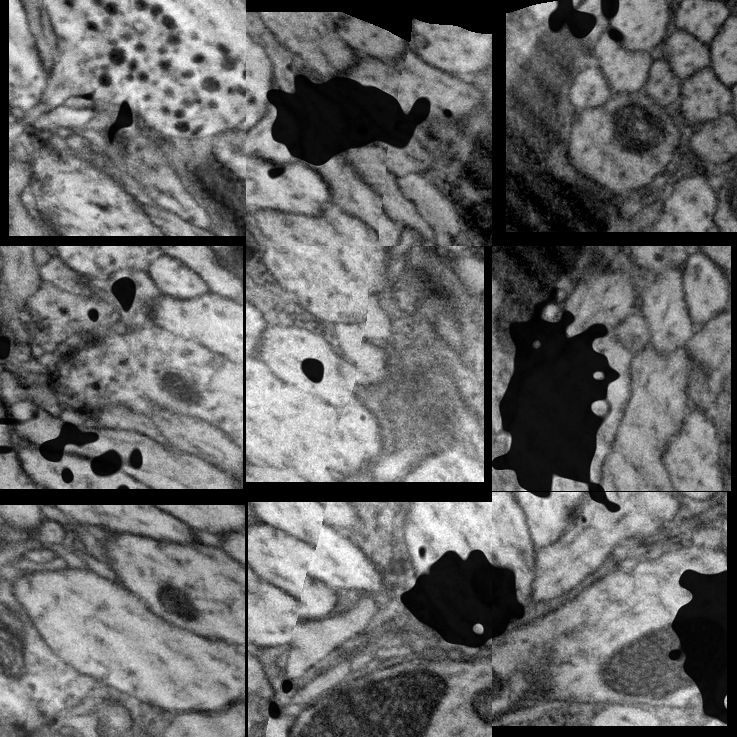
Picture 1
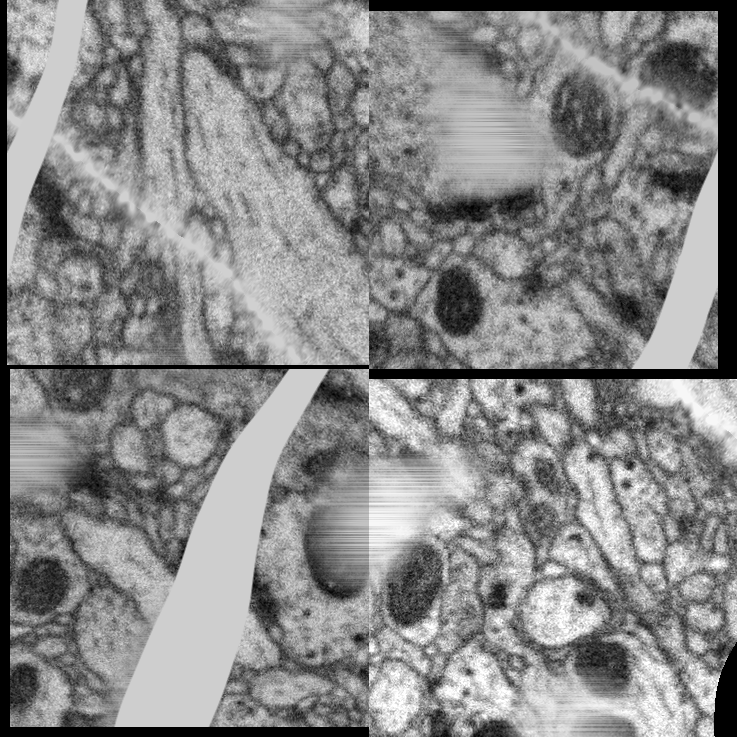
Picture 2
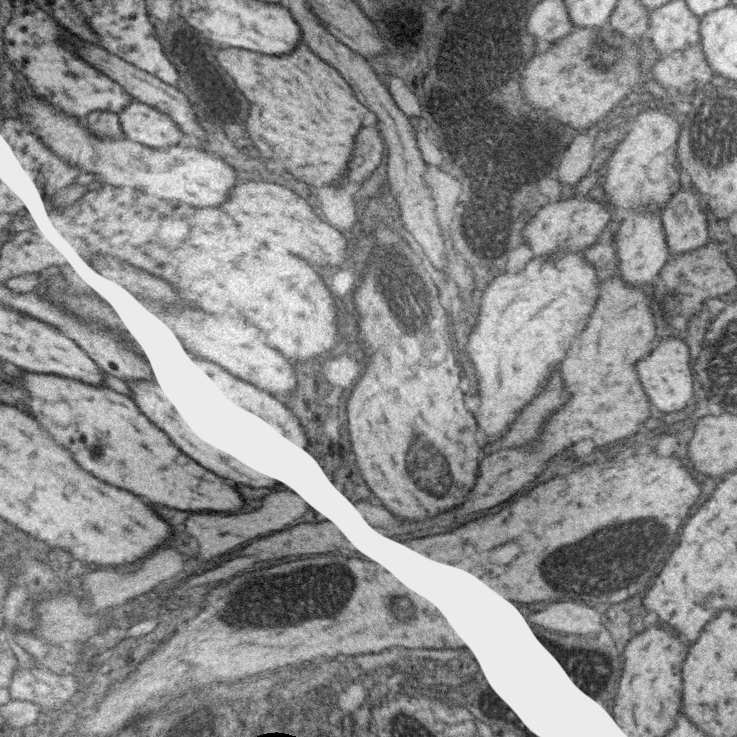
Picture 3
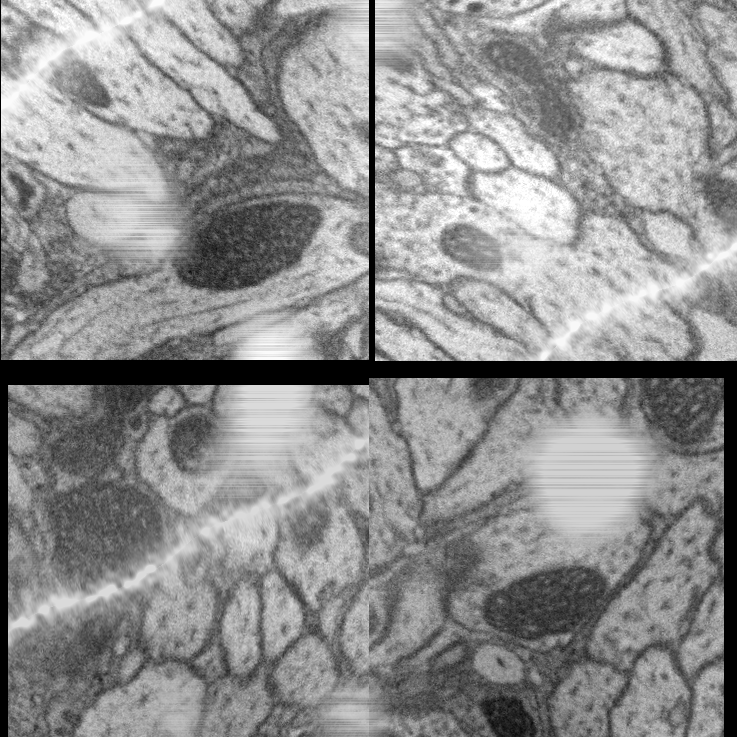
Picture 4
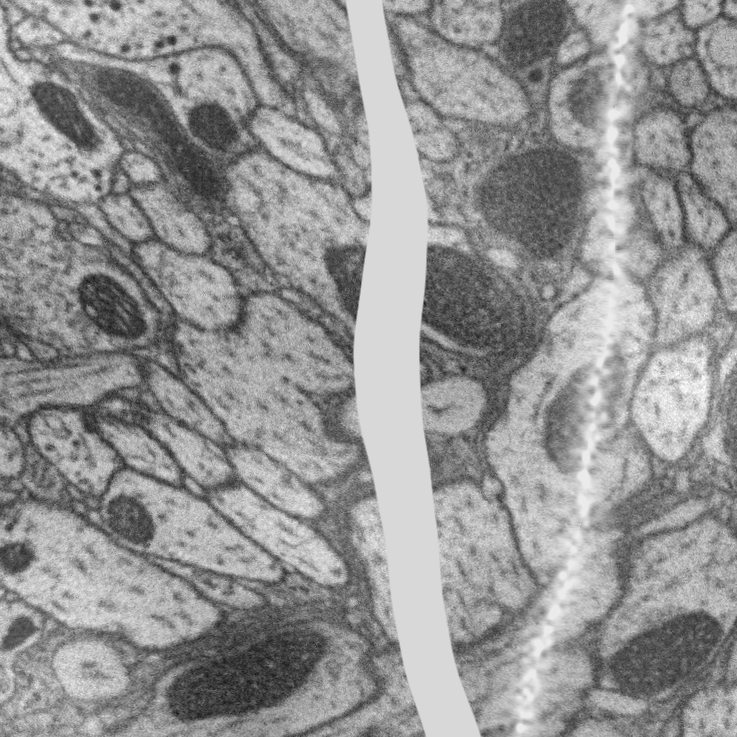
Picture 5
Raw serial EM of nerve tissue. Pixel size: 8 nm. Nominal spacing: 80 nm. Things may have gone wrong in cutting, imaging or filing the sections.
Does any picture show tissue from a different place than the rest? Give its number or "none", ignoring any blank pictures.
2

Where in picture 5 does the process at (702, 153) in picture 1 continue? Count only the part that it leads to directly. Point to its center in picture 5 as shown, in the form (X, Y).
(687, 84)

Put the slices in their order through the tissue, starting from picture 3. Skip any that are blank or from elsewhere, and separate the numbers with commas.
3, 1, 4, 5

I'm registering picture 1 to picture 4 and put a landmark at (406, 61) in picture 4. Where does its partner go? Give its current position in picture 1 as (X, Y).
(126, 182)

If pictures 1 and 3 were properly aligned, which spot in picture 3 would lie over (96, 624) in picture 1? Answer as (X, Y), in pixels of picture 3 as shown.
(17, 466)

